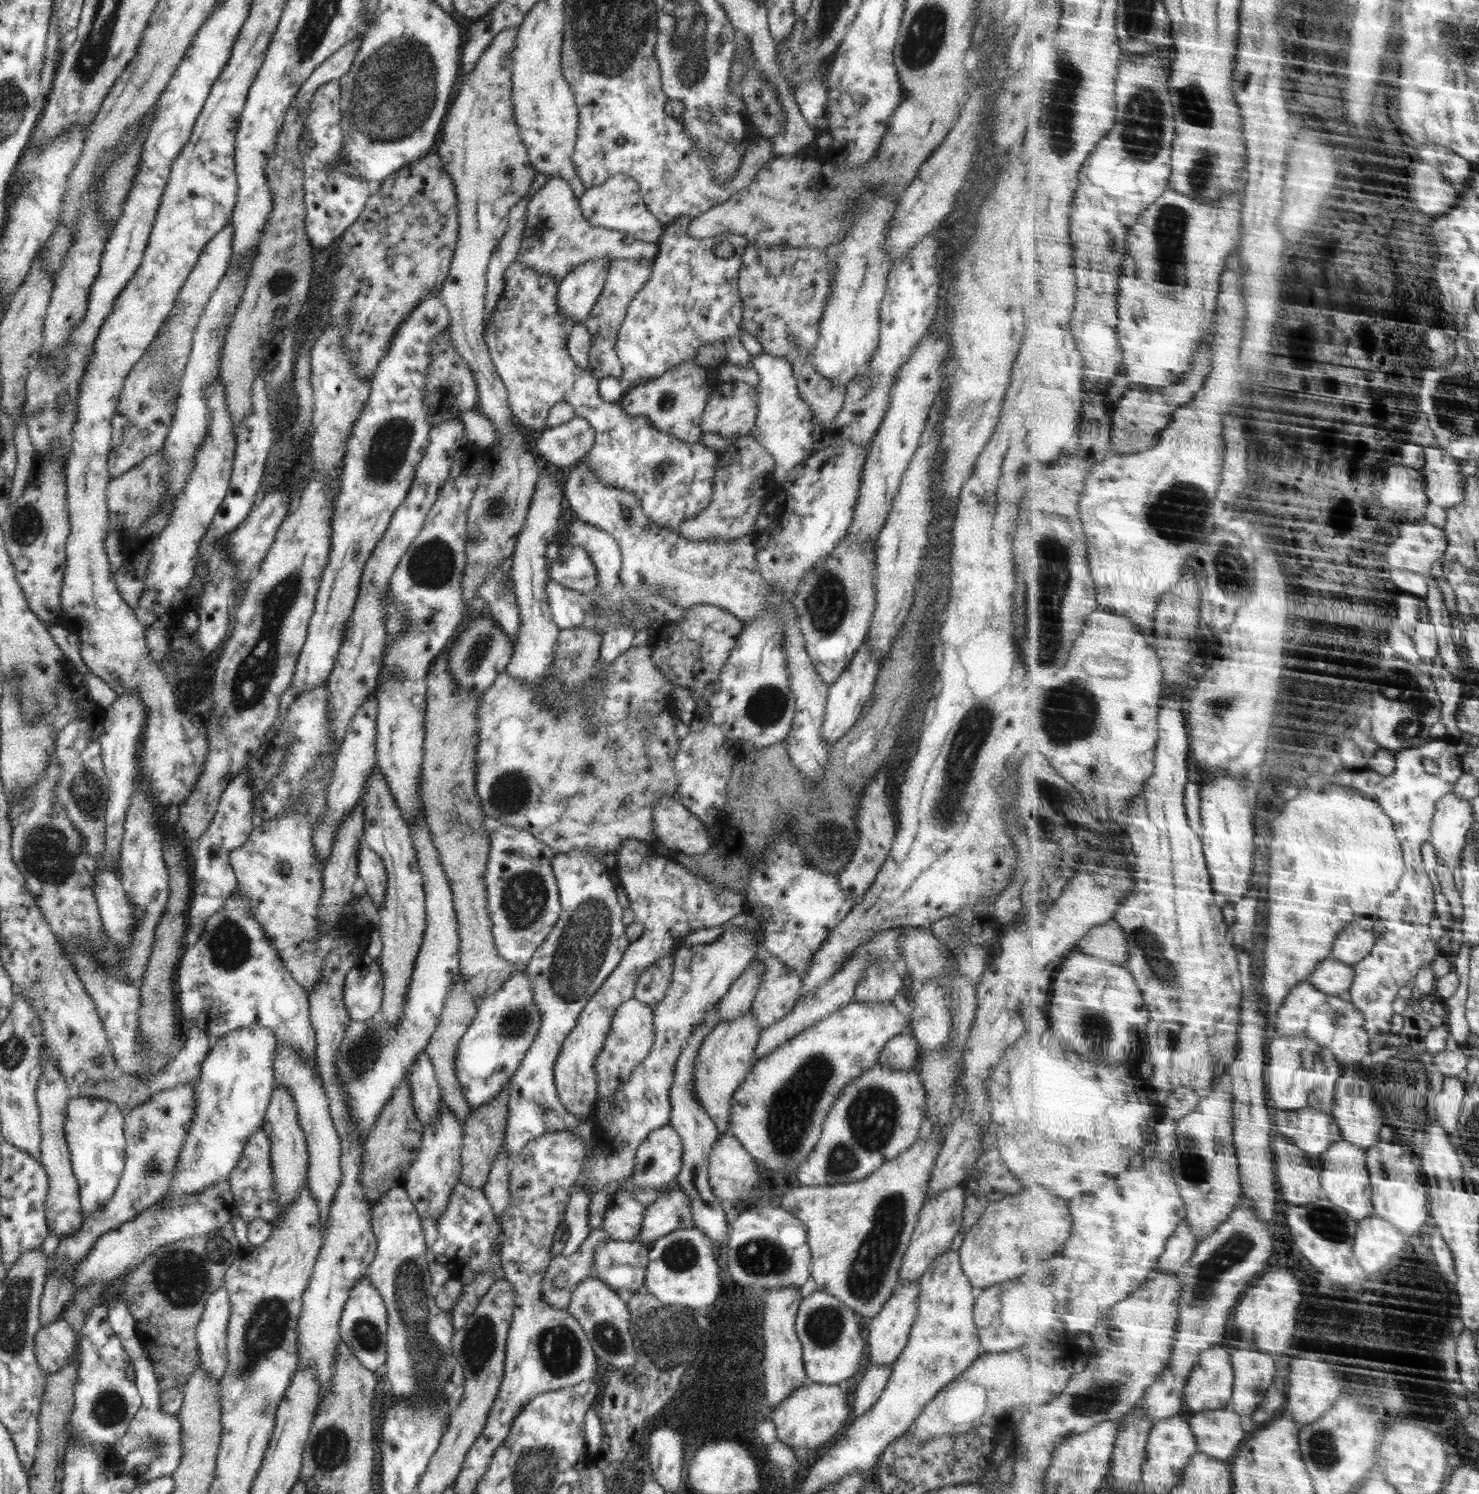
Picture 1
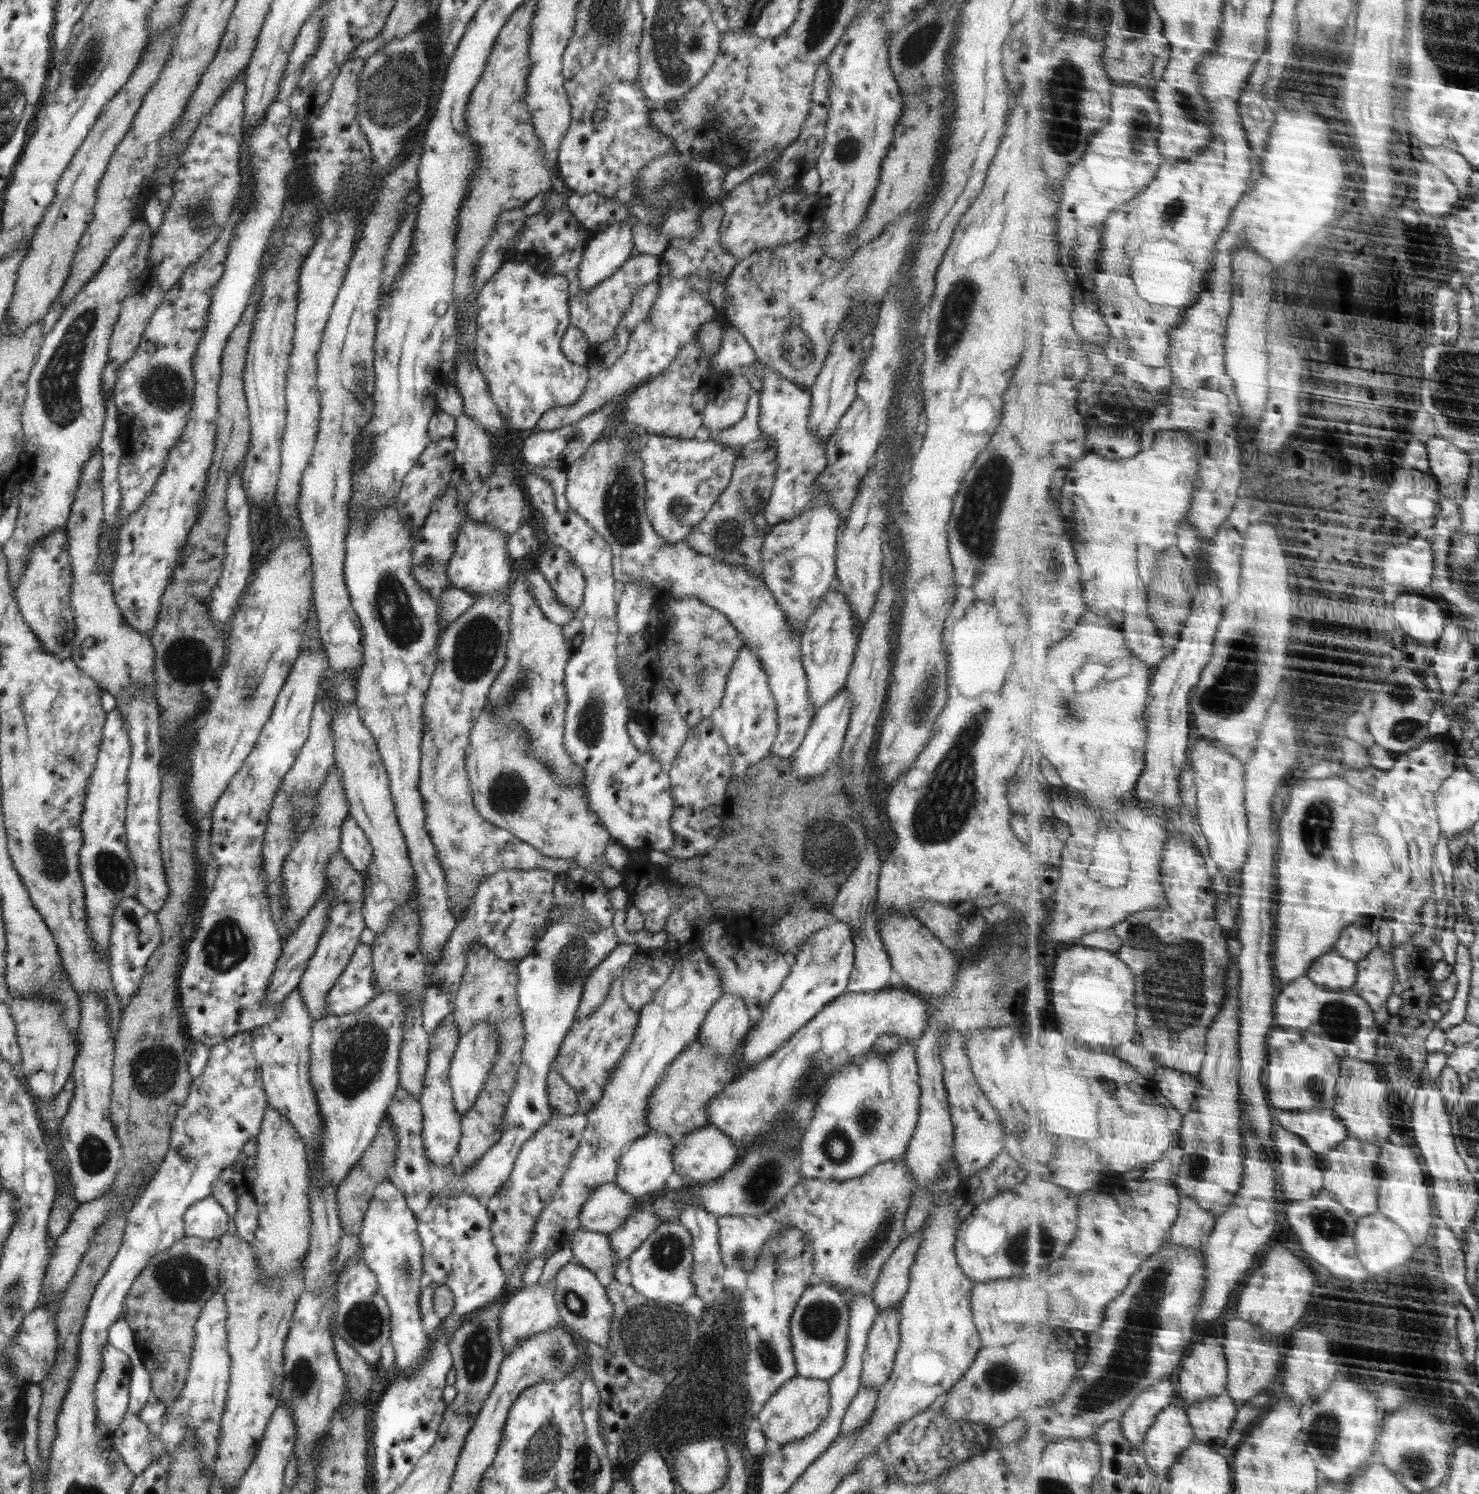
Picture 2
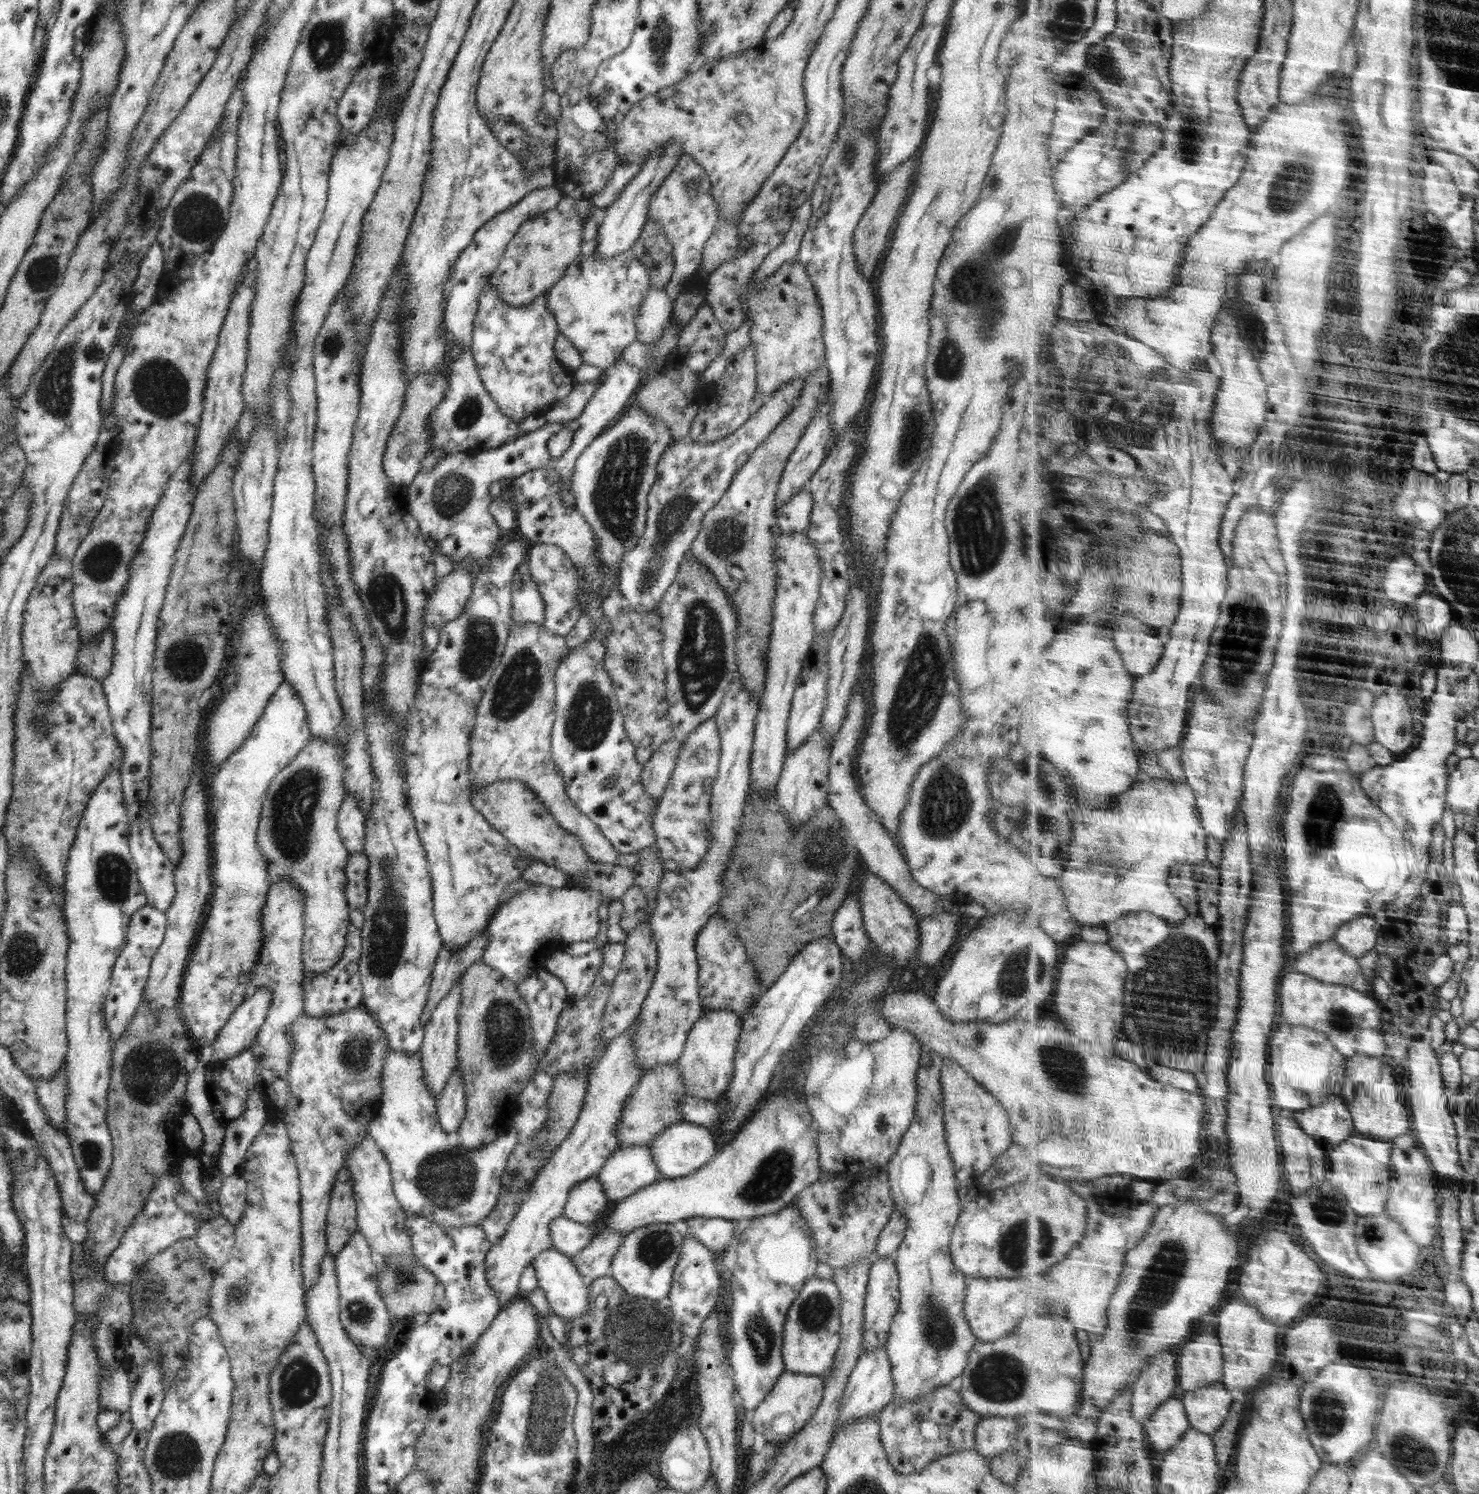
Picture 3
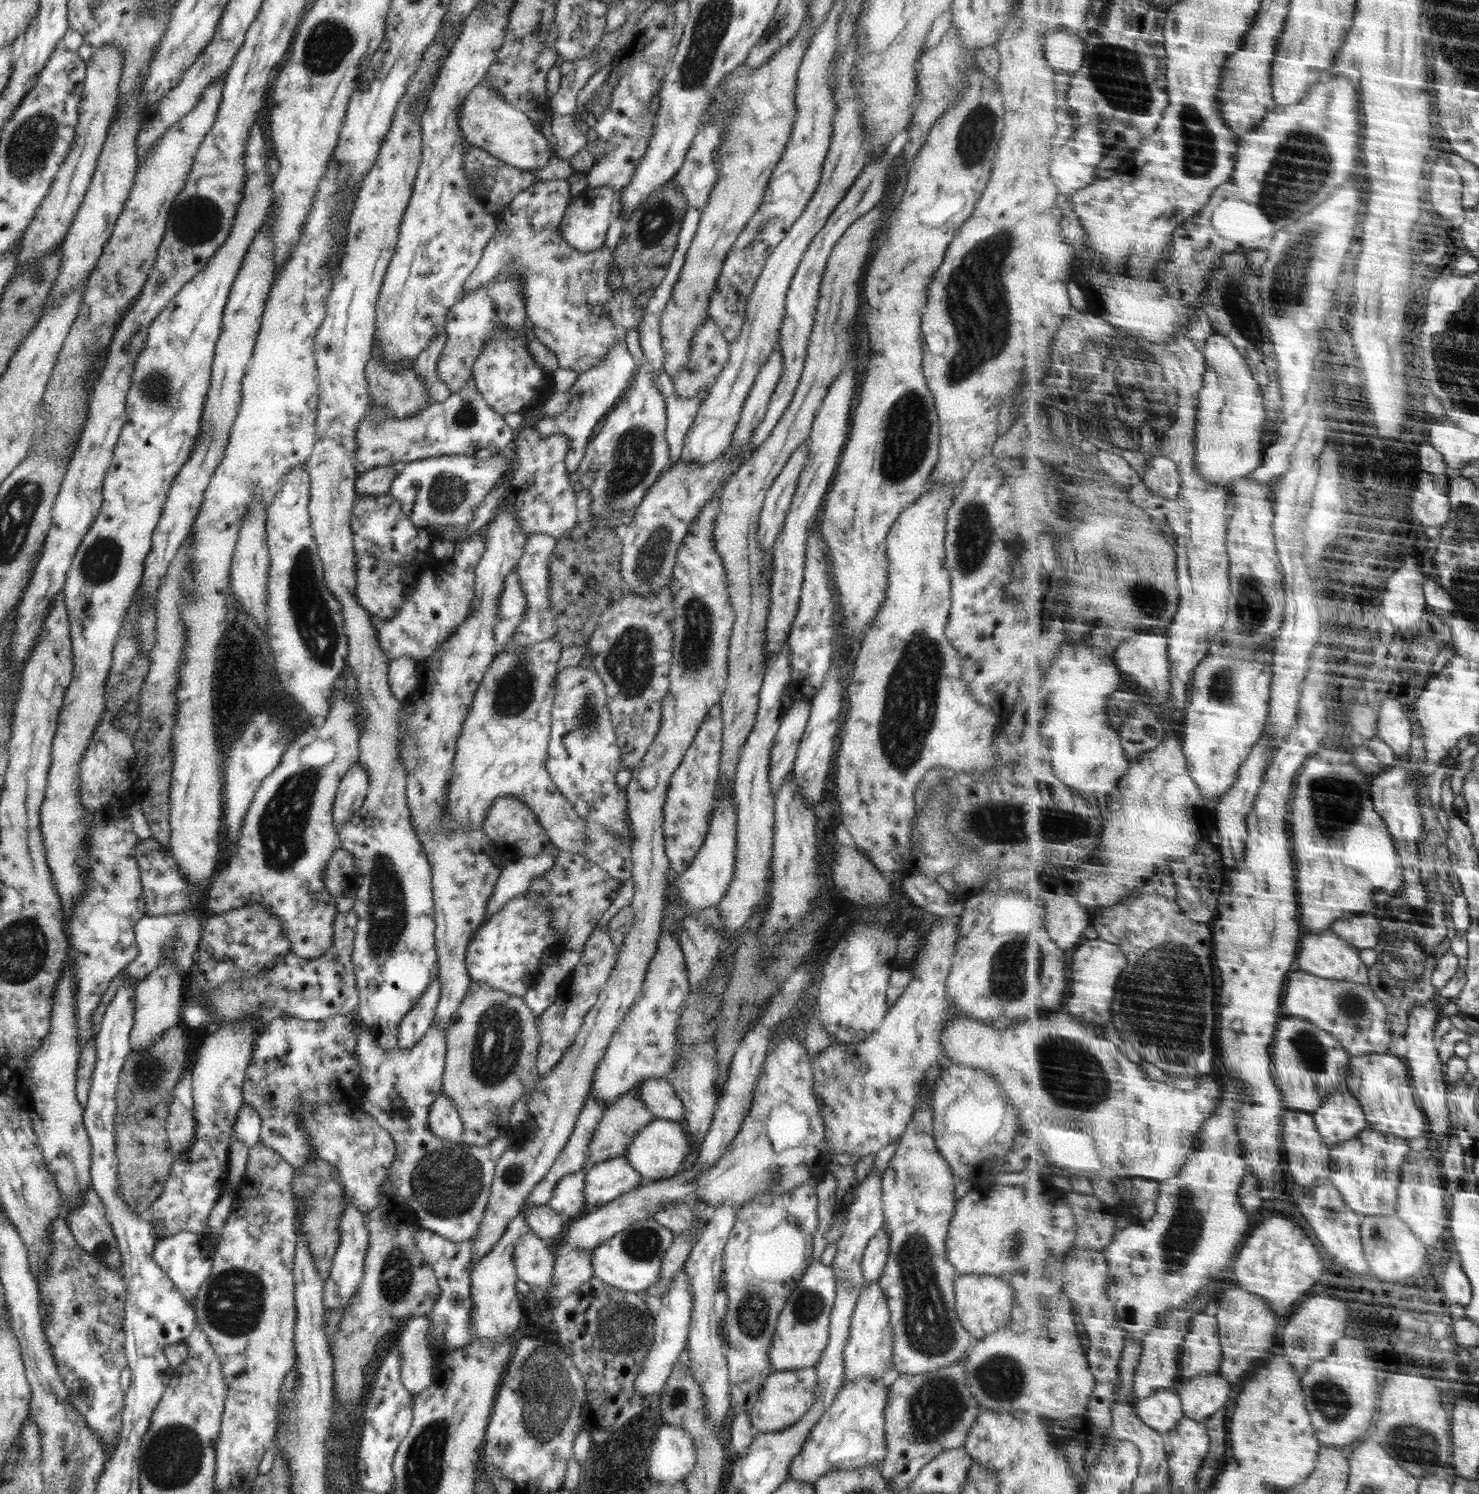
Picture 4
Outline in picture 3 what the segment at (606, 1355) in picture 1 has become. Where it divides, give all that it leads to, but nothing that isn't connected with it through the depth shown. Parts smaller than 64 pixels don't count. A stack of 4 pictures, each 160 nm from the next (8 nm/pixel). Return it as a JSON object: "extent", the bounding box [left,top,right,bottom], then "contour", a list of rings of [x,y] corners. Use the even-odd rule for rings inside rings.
{"extent":[531,1249,589,1323],"contour":[[[546,1249],[536,1255],[531,1264],[534,1266],[538,1287],[547,1296],[552,1313],[556,1313],[568,1323],[572,1319],[583,1317],[588,1312],[589,1283],[576,1270],[570,1257],[566,1257],[559,1250]]]}

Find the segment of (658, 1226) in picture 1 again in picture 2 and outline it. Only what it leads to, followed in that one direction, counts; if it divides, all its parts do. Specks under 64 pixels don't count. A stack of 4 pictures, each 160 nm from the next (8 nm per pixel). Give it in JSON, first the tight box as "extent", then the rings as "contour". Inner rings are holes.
{"extent":[605,1210,666,1285],"contour":[[[640,1210],[636,1214],[632,1214],[630,1218],[626,1218],[626,1222],[618,1230],[605,1234],[609,1238],[611,1248],[613,1248],[613,1256],[620,1266],[616,1272],[618,1281],[630,1285],[631,1274],[626,1270],[630,1254],[648,1238],[649,1234],[658,1230],[656,1226],[664,1223],[666,1221],[662,1221],[653,1210]]]}

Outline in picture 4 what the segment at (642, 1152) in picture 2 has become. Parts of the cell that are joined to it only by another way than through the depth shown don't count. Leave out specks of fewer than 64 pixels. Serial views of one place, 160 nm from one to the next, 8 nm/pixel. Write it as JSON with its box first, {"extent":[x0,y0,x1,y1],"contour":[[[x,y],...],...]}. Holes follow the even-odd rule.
{"extent":[583,1154,643,1212],"contour":[[[626,1154],[591,1166],[585,1174],[583,1190],[586,1212],[613,1201],[643,1182],[638,1171],[628,1163]]]}

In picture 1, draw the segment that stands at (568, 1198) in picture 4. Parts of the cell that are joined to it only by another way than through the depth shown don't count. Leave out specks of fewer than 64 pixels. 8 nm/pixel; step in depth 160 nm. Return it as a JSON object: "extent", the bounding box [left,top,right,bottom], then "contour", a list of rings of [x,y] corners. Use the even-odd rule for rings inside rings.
{"extent":[599,1188,645,1241],"contour":[[[620,1188],[604,1211],[604,1222],[599,1228],[615,1241],[628,1241],[642,1230],[645,1207],[634,1197],[631,1189]]]}

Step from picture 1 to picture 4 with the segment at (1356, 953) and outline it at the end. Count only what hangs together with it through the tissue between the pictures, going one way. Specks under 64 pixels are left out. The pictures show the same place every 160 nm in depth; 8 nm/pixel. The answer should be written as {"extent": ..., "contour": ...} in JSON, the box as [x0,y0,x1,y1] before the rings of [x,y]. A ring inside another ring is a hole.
{"extent":[1332,914,1382,949],"contour":[[[1376,914],[1346,917],[1336,921],[1332,929],[1346,939],[1346,942],[1359,949],[1376,948],[1380,942],[1380,934],[1382,934],[1382,924],[1378,922]]]}

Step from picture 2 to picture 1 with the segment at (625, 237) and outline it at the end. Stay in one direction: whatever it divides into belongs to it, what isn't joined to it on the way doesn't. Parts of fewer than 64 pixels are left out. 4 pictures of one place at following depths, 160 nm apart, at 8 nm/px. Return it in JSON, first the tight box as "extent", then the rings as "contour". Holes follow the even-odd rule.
{"extent":[557,258,608,324],"contour":[[[608,258],[584,262],[559,282],[557,305],[565,322],[572,320],[574,323],[584,324],[602,294],[608,269]]]}

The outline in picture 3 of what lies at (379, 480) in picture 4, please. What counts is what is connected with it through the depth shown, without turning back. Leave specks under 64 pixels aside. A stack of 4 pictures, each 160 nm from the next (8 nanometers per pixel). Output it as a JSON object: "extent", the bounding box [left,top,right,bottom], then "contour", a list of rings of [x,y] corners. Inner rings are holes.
{"extent":[382,371,448,487],"contour":[[[434,371],[433,373],[416,375],[405,389],[404,410],[400,413],[389,436],[382,461],[384,472],[396,486],[405,487],[413,481],[419,471],[421,460],[430,450],[429,416],[443,400],[448,385],[447,374]]]}

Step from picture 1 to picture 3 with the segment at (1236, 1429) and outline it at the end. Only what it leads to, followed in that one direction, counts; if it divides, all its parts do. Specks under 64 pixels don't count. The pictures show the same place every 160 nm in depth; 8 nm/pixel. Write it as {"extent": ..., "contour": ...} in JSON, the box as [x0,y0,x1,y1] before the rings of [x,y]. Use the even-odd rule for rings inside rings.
{"extent":[1181,1382,1240,1435],"contour":[[[1222,1382],[1205,1386],[1204,1389],[1187,1390],[1181,1397],[1193,1428],[1211,1435],[1218,1432],[1232,1414],[1234,1398],[1240,1398]]]}

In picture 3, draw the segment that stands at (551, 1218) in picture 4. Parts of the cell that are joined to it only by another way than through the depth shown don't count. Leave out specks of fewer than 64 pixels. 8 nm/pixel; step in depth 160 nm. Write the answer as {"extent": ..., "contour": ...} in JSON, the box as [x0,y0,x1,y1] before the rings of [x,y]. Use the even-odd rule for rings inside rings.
{"extent":[550,1217,595,1258],"contour":[[[565,1217],[556,1218],[550,1224],[553,1248],[561,1253],[570,1254],[570,1258],[574,1258],[589,1243],[595,1233],[595,1228],[586,1227]]]}

